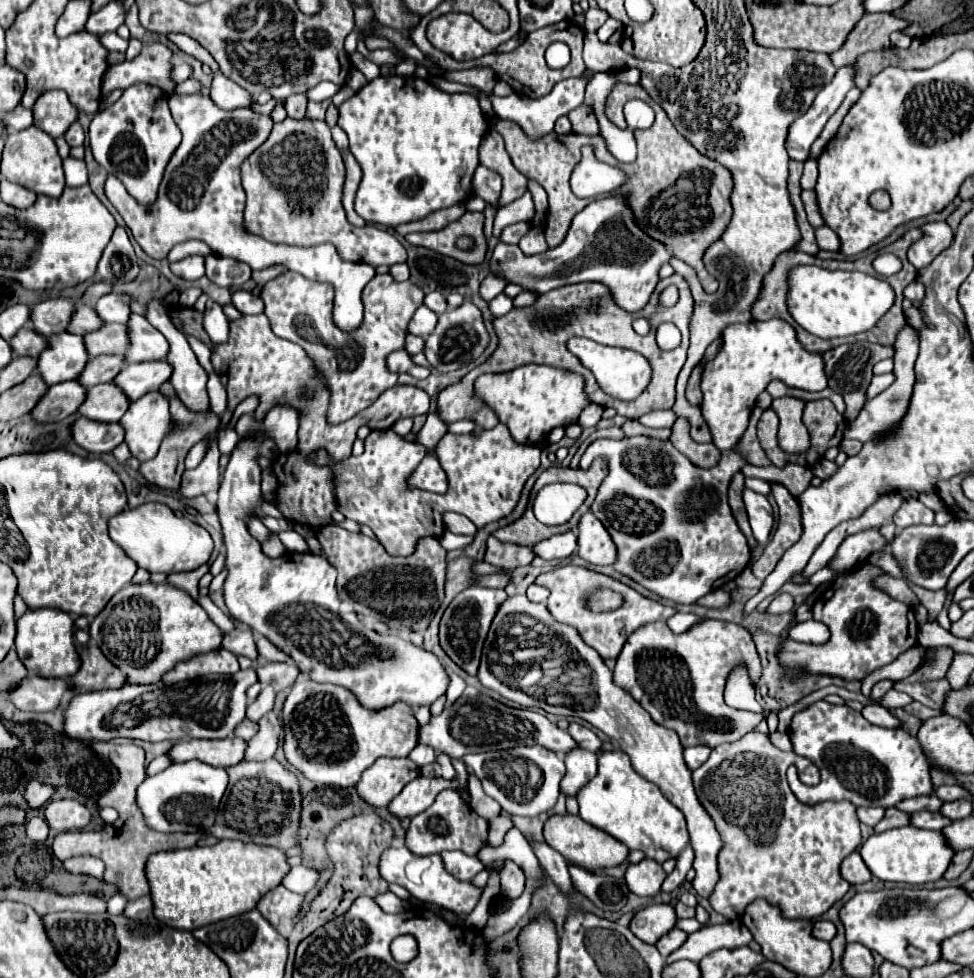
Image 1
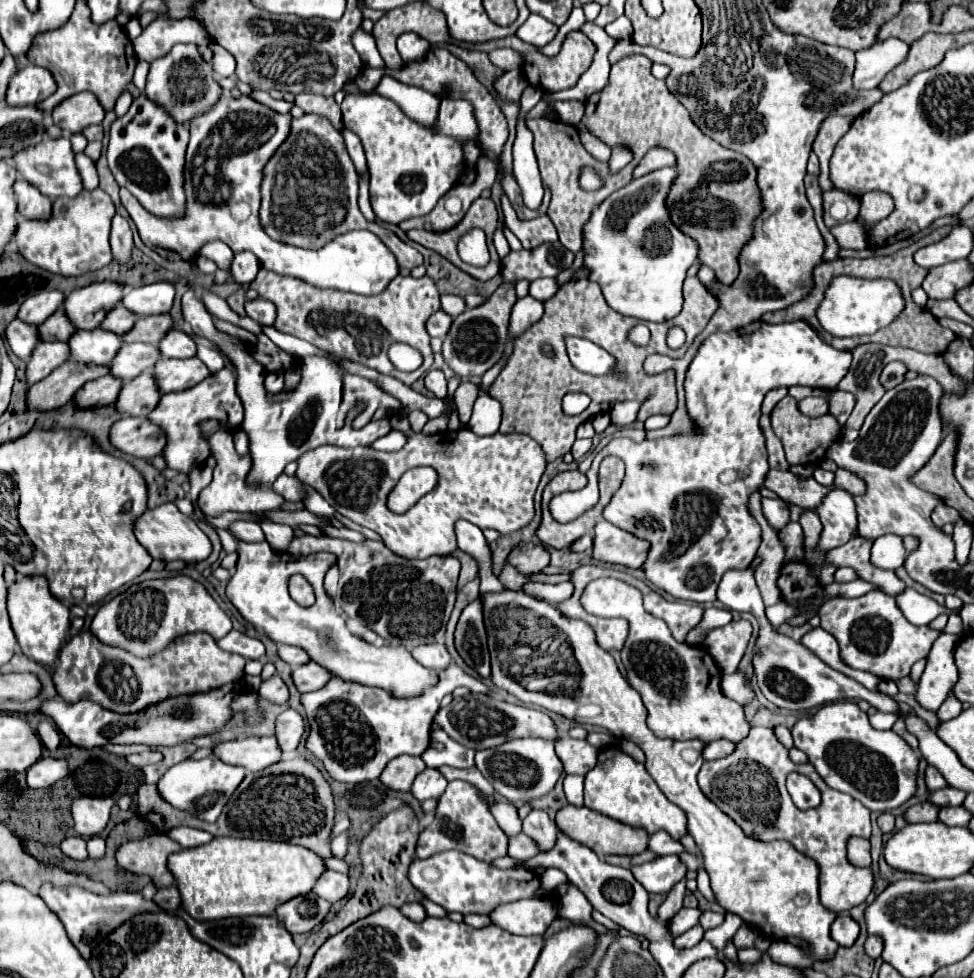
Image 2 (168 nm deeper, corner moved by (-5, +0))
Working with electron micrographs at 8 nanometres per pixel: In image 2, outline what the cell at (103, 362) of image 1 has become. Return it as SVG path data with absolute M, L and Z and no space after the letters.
M134 342L134 344L124 344L120 348L120 354L116 354L112 366L112 374L120 374L120 378L132 380L138 374L142 374L146 368L152 368L160 358L160 350L152 344L142 344L142 342Z

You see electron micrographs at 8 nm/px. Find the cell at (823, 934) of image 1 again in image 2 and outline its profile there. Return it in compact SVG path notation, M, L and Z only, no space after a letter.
M840 914L840 916L834 920L834 924L832 924L832 938L834 938L840 946L850 948L850 946L856 942L858 934L860 934L860 926L858 926L858 922L856 922L854 918L850 918L850 916Z

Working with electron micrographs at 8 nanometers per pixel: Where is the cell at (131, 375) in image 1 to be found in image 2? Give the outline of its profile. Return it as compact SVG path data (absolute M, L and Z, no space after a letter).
M200 358L188 360L166 360L156 364L156 382L160 382L162 394L188 390L210 376L210 370Z

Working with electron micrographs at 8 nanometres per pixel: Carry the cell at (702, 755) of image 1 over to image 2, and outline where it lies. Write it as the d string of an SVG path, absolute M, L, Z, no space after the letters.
M716 740L716 742L710 742L704 748L704 760L718 760L718 758L724 758L724 756L732 754L734 750L736 750L736 742Z

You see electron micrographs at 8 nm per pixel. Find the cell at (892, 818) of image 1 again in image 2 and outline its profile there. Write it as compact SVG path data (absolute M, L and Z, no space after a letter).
M924 802L924 804L916 804L906 812L906 820L908 822L936 822L938 820L938 812L940 806L932 804L932 802Z

